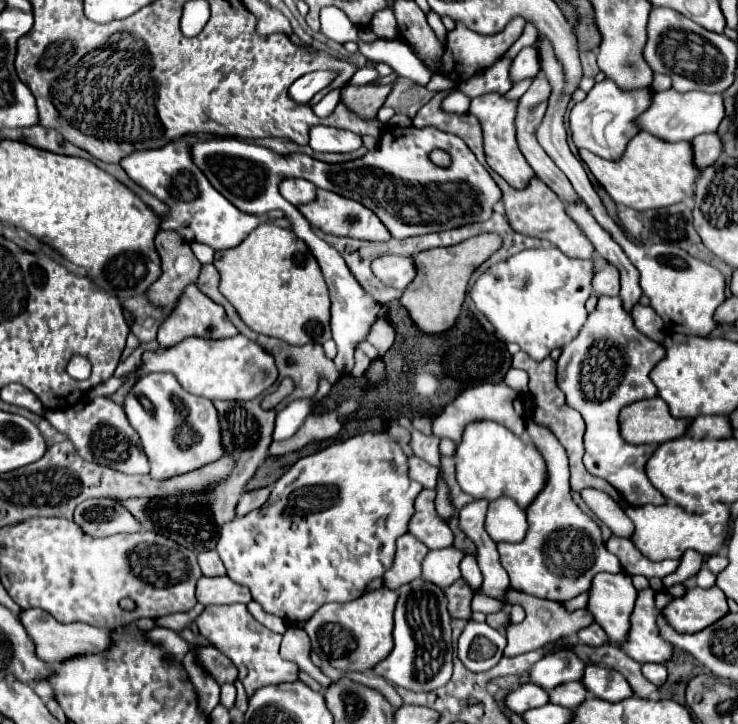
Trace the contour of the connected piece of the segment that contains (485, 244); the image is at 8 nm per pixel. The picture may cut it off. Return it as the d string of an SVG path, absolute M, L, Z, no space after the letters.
M493 233L477 235L473 239L467 239L459 245L445 247L445 249L427 249L413 257L417 275L407 285L407 289L401 295L401 305L409 311L409 317L419 327L419 331L427 335L443 333L455 325L455 319L461 313L461 305L465 301L465 289L471 273L489 259L493 251L497 251L501 245L501 239Z

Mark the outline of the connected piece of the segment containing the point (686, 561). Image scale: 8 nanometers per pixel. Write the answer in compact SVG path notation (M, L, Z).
M693 549L685 551L683 557L679 559L679 567L677 567L671 575L663 577L665 589L673 587L675 583L685 583L687 579L695 577L697 571L701 569L701 563L703 563L703 555L701 555L701 553L697 553L697 551L693 551Z

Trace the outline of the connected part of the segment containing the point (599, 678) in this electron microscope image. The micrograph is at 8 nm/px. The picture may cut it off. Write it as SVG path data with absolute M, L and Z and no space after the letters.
M597 665L585 667L581 683L591 695L605 701L613 701L613 703L623 701L633 695L633 691L629 689L629 683L625 681L625 677L621 677L621 673L613 669L601 669Z

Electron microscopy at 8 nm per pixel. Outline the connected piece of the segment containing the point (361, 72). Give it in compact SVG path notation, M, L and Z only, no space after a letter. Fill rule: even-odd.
M360 68L350 80L351 85L366 85L379 78L379 74L375 68Z

